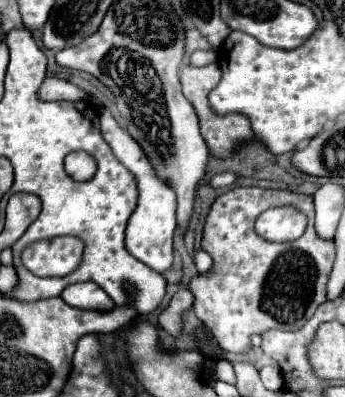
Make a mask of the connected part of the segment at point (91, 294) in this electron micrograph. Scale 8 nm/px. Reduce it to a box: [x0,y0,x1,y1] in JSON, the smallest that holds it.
[61,282,115,311]

